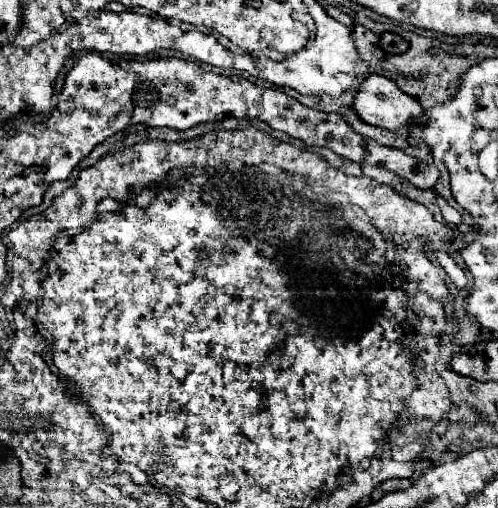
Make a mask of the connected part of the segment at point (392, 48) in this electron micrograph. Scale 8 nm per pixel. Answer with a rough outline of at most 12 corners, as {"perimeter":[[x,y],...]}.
{"perimeter":[[385,32],[381,48],[387,54],[407,52],[409,42],[399,34]]}

